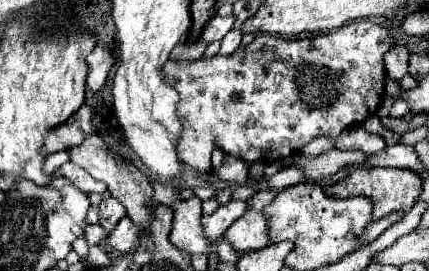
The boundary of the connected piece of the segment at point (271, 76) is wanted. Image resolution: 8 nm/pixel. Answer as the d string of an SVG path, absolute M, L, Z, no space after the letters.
M355 20L351 24L345 24L343 28L337 28L337 30L331 30L327 34L319 34L319 36L313 36L313 38L297 38L297 40L287 40L287 38L281 38L277 34L267 34L267 32L261 32L257 34L257 38L247 44L247 46L239 46L231 56L213 56L213 58L199 58L199 60L167 60L165 66L163 66L163 74L167 78L169 84L173 84L181 96L179 100L179 116L183 118L183 134L181 134L181 140L177 144L177 156L181 162L189 164L193 170L197 172L211 172L211 152L213 148L223 148L225 154L229 156L235 156L235 158L243 158L245 162L269 162L269 160L281 160L281 158L289 158L289 156L295 156L299 154L299 150L311 142L311 138L317 138L317 136L339 136L345 128L353 126L353 124L361 124L365 118L369 118L375 108L379 106L381 102L381 96L383 96L383 90L385 90L385 66L383 66L383 56L395 46L395 40L391 36L391 32L381 26L381 24L375 24L371 20Z

